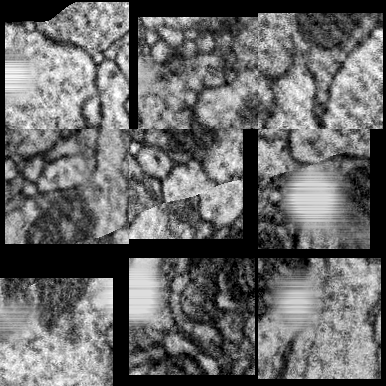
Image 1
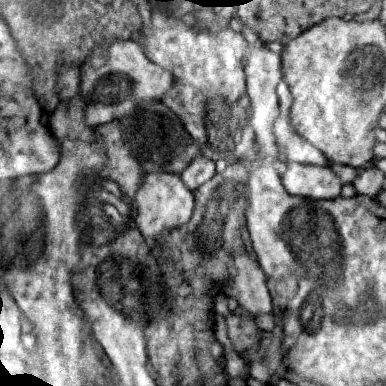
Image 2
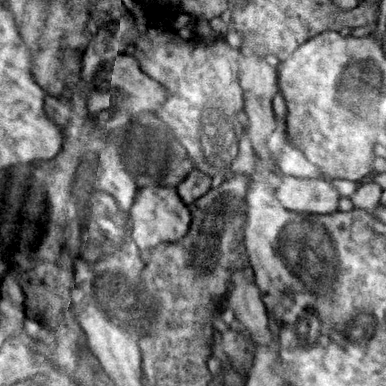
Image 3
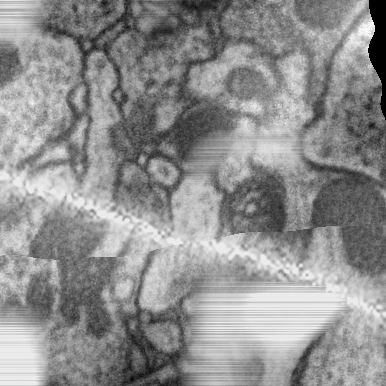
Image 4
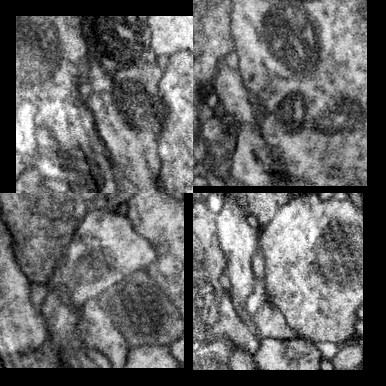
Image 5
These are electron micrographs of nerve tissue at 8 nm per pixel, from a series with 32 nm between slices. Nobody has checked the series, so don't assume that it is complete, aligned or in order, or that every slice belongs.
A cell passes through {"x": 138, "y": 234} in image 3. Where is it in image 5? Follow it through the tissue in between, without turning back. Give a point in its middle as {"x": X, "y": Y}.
{"x": 176, "y": 24}

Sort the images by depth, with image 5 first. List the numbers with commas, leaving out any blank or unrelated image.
5, 3, 2, 4, 1

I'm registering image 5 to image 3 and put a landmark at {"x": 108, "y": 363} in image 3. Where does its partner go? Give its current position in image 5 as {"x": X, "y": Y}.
{"x": 127, "y": 172}

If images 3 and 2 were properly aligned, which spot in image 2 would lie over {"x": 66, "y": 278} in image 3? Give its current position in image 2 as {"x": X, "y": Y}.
{"x": 62, "y": 292}

